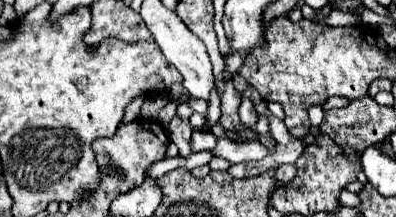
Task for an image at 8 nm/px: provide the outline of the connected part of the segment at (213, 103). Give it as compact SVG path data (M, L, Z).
M214 87L212 95L208 99L208 113L206 113L206 125L208 125L208 129L212 129L218 123L220 115L222 115L222 111L220 111L220 91L218 91L218 87Z

